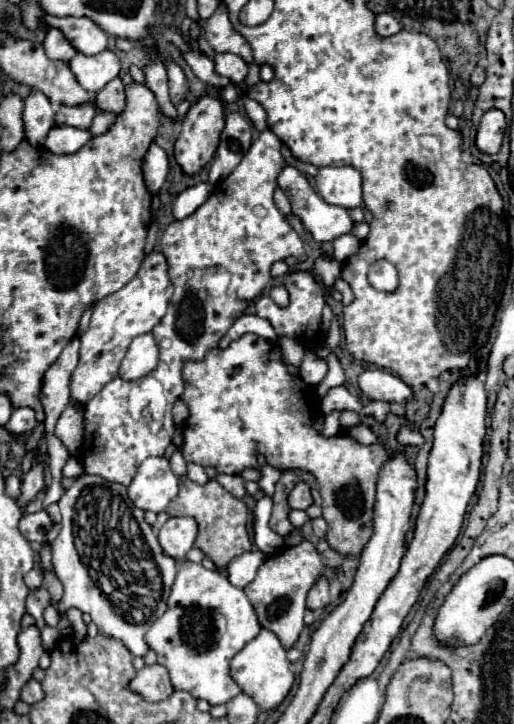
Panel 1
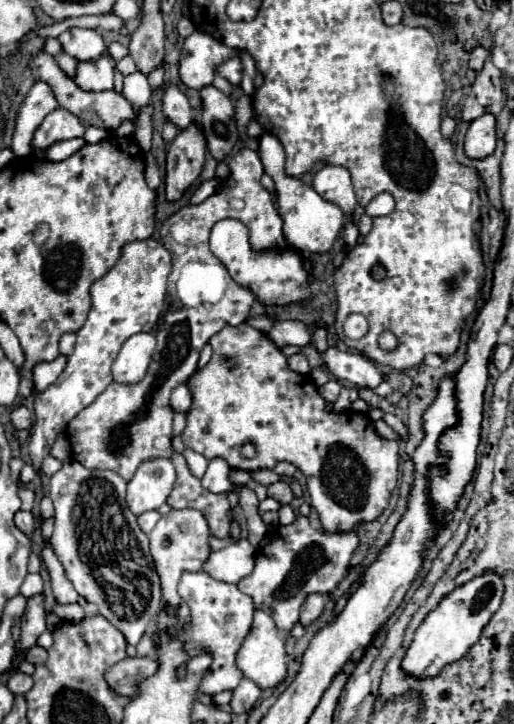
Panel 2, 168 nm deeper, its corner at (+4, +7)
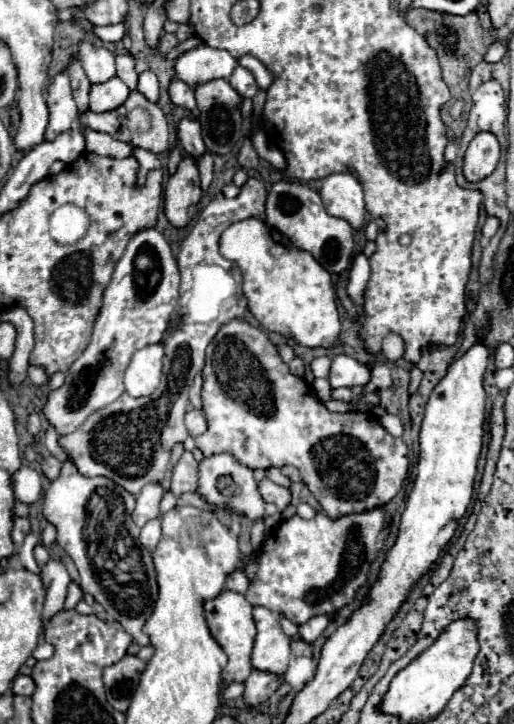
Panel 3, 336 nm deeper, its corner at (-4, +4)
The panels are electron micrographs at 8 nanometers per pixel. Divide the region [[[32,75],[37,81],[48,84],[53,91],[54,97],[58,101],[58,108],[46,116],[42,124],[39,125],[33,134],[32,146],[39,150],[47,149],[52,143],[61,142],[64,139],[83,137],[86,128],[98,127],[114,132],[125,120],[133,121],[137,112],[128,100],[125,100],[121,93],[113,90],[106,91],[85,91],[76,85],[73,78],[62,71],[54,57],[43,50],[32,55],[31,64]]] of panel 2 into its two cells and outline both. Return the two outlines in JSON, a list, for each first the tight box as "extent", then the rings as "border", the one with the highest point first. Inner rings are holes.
[{"extent":[31,50,137,132],"border":[[[43,50],[38,51],[32,55],[31,64],[32,75],[37,81],[43,81],[48,84],[56,97],[59,107],[70,111],[70,114],[76,115],[78,119],[88,127],[98,127],[99,129],[106,129],[114,132],[119,125],[125,120],[133,121],[136,118],[137,112],[128,100],[125,100],[121,93],[116,93],[113,90],[106,91],[85,91],[76,85],[73,78],[66,75],[62,71],[58,63],[55,63],[54,57]]]},{"extent":[32,106,86,150],"border":[[[58,106],[46,116],[33,134],[32,146],[39,150],[47,149],[52,143],[83,137],[85,131],[86,126],[76,115]]]}]

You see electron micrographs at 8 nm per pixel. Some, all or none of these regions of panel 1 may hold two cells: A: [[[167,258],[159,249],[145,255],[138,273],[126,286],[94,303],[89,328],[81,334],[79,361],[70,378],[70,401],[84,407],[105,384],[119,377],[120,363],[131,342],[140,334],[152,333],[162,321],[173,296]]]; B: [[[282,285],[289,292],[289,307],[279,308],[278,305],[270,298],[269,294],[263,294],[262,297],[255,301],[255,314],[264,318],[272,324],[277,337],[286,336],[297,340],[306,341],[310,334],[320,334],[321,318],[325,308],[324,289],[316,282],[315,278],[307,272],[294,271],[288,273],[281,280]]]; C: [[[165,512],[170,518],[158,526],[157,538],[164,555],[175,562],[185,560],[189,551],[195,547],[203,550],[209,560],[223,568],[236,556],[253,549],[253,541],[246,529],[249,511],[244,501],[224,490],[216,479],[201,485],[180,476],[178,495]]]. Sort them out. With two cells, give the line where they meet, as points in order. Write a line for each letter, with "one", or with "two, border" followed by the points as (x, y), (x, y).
A: one
B: one
C: two, border (170, 517), (190, 516), (195, 520), (198, 527), (197, 536), (194, 540), (195, 546)

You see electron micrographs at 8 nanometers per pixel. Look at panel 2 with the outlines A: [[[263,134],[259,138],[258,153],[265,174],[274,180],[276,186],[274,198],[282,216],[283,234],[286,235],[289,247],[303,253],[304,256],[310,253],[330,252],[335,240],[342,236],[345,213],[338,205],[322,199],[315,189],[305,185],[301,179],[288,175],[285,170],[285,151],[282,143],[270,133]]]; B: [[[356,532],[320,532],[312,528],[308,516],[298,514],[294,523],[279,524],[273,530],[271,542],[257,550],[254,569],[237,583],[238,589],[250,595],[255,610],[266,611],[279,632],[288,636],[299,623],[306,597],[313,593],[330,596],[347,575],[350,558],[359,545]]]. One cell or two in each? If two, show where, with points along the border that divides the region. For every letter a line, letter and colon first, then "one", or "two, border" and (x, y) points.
A: one
B: one

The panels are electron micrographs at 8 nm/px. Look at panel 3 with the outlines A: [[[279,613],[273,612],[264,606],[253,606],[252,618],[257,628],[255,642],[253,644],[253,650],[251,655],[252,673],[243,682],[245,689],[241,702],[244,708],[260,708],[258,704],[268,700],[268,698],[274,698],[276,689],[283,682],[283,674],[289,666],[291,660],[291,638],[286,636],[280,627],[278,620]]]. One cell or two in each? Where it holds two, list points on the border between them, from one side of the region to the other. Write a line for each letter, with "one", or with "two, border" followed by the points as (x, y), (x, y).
A: two, border (253, 669), (272, 671), (282, 677)

